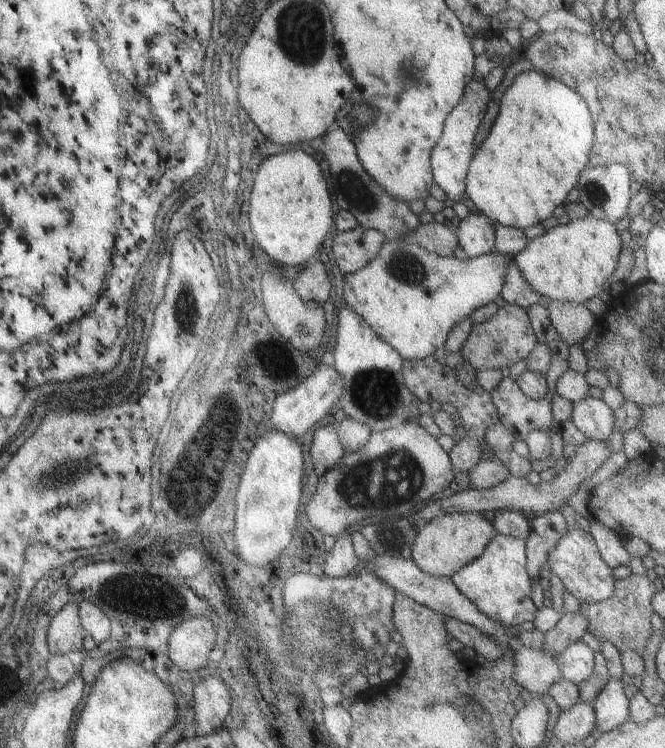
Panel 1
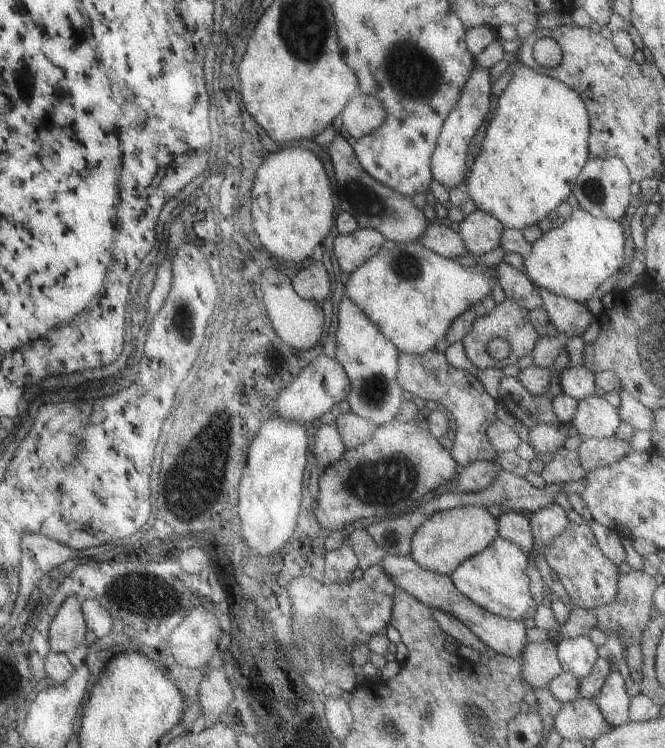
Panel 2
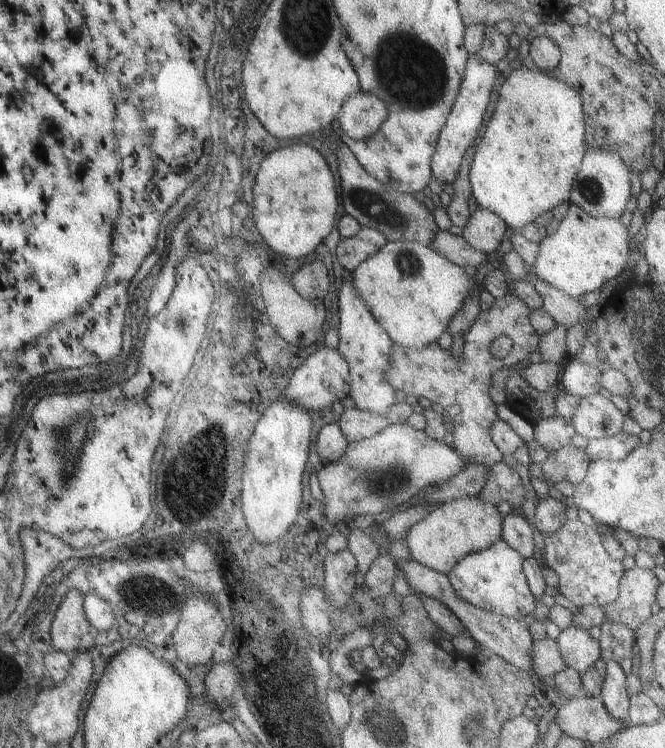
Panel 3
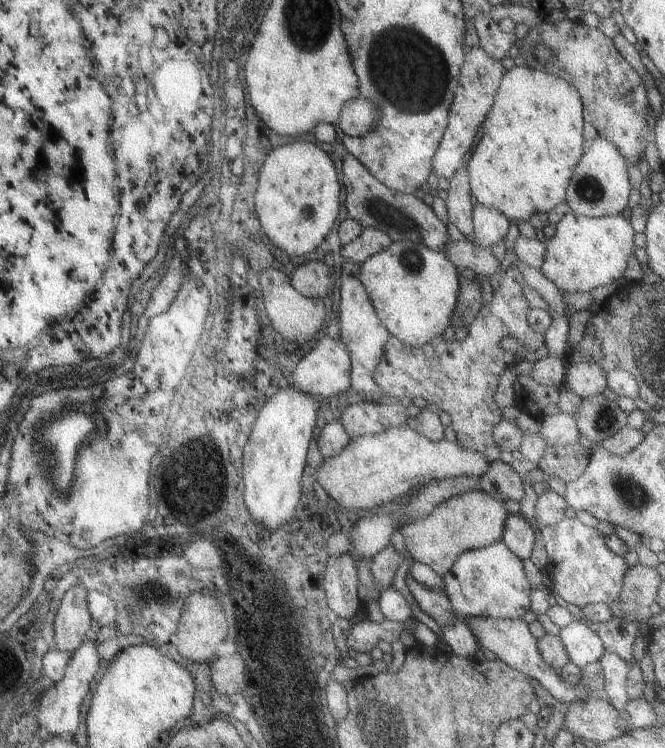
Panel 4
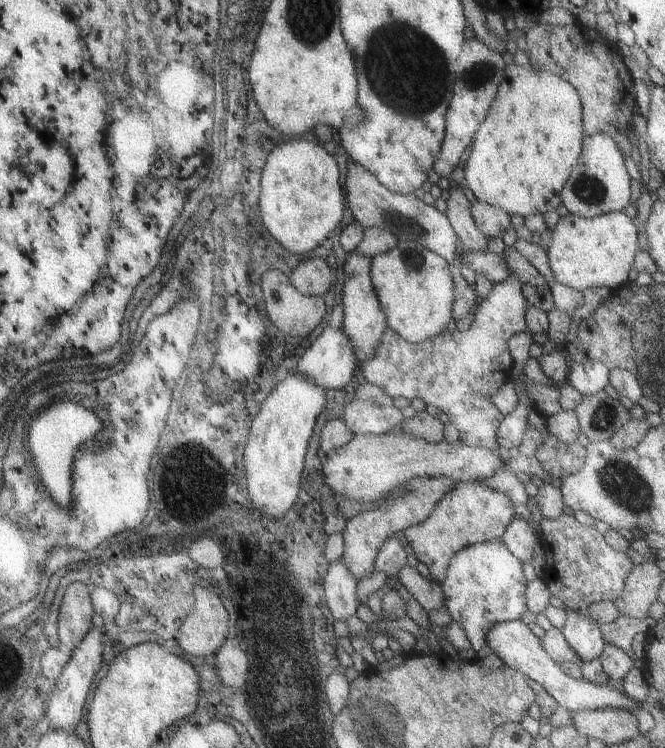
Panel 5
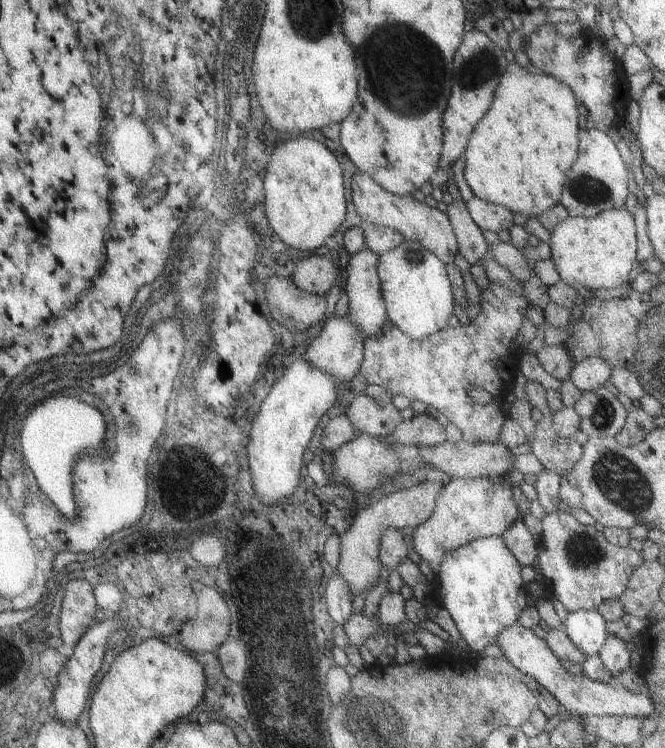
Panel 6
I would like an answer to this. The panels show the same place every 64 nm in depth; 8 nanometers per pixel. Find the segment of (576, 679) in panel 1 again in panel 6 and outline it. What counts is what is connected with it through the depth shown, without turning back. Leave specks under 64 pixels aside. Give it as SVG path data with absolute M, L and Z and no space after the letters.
M571 611L561 624L566 637L586 656L598 654L606 639L605 621L597 611Z

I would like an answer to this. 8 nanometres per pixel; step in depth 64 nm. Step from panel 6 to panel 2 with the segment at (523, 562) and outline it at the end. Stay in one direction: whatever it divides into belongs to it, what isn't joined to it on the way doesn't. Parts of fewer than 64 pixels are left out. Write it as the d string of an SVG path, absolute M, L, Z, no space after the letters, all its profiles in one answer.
M503 510L495 520L498 536L520 546L521 550L528 554L532 549L532 534L528 523L528 515Z

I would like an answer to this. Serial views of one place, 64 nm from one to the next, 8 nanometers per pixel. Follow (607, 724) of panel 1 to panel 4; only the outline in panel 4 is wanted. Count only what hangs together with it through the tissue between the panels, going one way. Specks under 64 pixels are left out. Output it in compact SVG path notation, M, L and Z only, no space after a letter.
M605 651L601 653L597 661L601 665L604 678L601 690L606 697L604 700L607 700L616 711L625 711L629 698L624 686L629 665Z

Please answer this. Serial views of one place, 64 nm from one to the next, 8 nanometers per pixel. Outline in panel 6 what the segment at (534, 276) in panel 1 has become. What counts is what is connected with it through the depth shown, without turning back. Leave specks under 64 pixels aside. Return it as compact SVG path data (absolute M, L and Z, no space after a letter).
M624 206L604 210L592 217L567 215L550 232L548 247L548 258L557 271L559 281L578 285L578 288L612 289L627 285L627 276L637 263L633 217Z

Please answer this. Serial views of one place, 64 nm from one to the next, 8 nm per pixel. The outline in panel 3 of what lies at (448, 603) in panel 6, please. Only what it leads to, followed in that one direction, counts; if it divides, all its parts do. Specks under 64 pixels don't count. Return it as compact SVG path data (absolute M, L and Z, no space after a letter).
M499 539L486 549L460 558L445 576L457 596L469 605L502 617L522 619L532 614L535 601L522 571L523 561L524 558L516 550Z

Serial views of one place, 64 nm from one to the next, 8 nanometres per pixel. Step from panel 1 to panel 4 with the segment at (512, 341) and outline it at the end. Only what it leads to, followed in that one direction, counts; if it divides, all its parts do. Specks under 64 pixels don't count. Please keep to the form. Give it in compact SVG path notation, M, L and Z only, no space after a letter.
M509 253L497 290L492 292L489 304L481 305L463 340L444 342L439 336L429 344L411 348L389 335L373 375L374 383L391 400L420 396L428 403L433 402L449 415L456 443L463 449L482 453L491 461L499 460L500 450L493 442L492 428L502 419L500 408L492 396L501 371L517 362L516 354L501 349L499 342L503 336L516 338L520 354L538 349L543 344L543 334L535 332L527 324L528 306L521 294L524 283L513 263L515 260L517 258Z

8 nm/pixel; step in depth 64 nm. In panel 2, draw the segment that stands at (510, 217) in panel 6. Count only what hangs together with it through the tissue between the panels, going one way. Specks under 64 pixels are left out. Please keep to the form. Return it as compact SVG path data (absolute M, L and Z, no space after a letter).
M476 209L465 215L454 229L460 236L464 249L477 259L498 246L503 226L490 214Z

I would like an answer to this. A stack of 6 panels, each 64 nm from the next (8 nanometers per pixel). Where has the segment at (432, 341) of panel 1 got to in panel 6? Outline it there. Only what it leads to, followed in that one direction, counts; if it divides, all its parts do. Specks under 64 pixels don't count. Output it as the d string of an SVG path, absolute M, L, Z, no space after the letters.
M401 241L378 256L376 275L386 318L412 339L422 339L445 328L452 314L452 286L444 262L435 258L417 241Z

